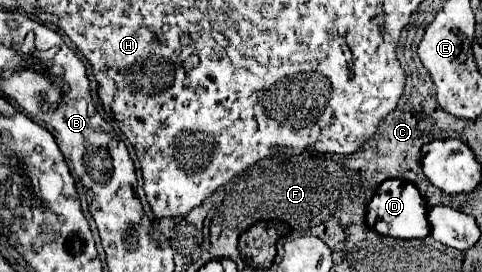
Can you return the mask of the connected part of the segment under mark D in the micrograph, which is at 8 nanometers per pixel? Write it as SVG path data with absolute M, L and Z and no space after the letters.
M384 180L374 198L370 200L366 208L366 224L378 232L380 236L392 236L392 238L424 238L430 234L430 226L426 226L426 200L418 194L416 186L404 180Z

